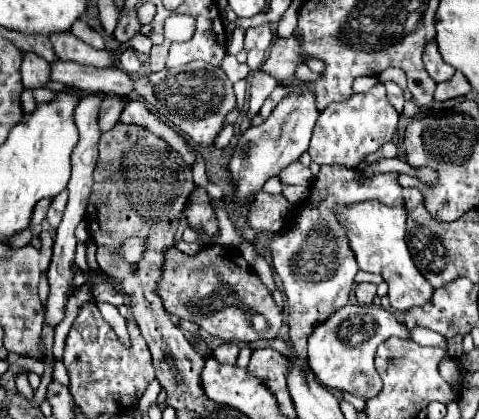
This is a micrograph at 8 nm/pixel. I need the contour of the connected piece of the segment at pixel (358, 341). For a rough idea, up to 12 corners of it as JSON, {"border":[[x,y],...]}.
{"border":[[378,305],[314,325],[308,365],[326,387],[370,399],[374,355],[410,329]]}

